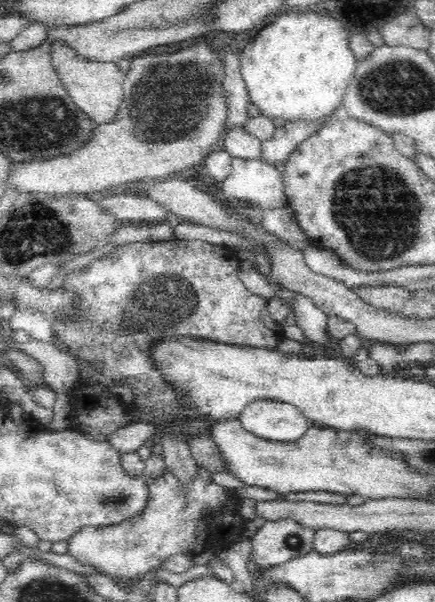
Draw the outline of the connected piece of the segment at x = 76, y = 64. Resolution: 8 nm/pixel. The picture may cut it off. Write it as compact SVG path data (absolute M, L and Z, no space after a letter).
M58 43L53 48L51 60L57 67L71 99L92 119L93 123L96 125L109 124L116 120L124 96L122 82L126 74L122 73L115 62L81 60L69 47Z

